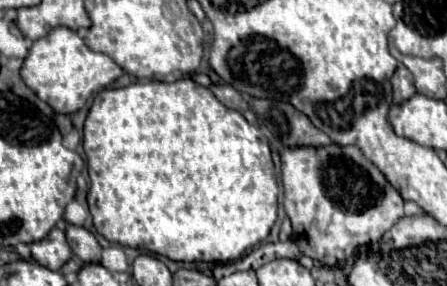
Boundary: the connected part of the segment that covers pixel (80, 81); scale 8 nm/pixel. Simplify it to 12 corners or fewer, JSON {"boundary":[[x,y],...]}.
{"boundary":[[68,27],[34,41],[24,83],[56,113],[122,73]]}

